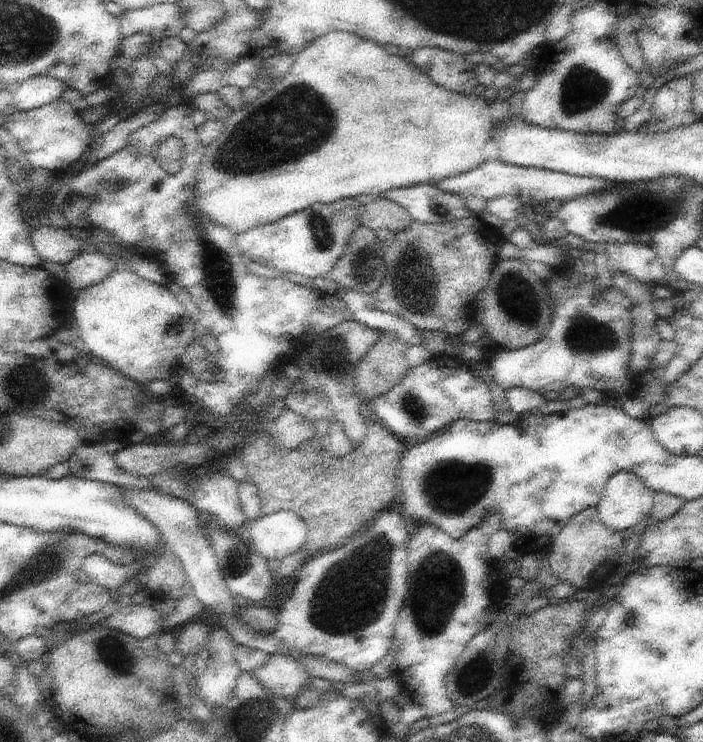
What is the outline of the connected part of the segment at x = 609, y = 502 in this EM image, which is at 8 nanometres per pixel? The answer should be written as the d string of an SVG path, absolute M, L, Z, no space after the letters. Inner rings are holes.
M622 470L610 477L596 508L612 530L638 529L650 518L654 493L636 474Z

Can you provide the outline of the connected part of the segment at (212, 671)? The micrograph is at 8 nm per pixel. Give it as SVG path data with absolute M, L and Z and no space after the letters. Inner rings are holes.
M222 627L210 634L210 660L198 677L198 695L207 704L224 710L228 698L236 692L236 682L242 674L234 650L236 643Z

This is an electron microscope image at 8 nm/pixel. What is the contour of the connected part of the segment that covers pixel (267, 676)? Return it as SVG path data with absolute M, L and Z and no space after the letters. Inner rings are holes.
M270 654L264 666L252 670L250 674L274 696L282 696L293 702L311 679L301 661L284 654Z

